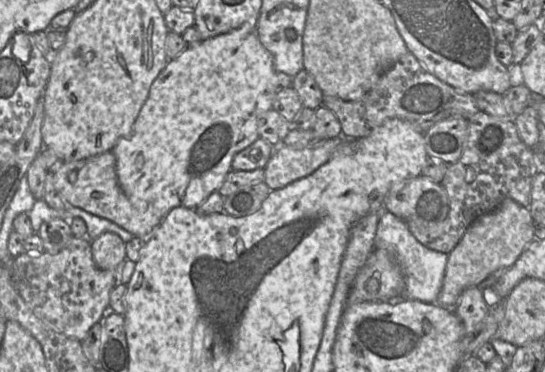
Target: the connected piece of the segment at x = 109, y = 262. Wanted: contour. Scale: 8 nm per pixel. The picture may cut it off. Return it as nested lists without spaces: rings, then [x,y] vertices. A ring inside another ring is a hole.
[[[104,232],[91,241],[95,265],[102,270],[118,270],[126,260],[126,243],[113,232]]]

